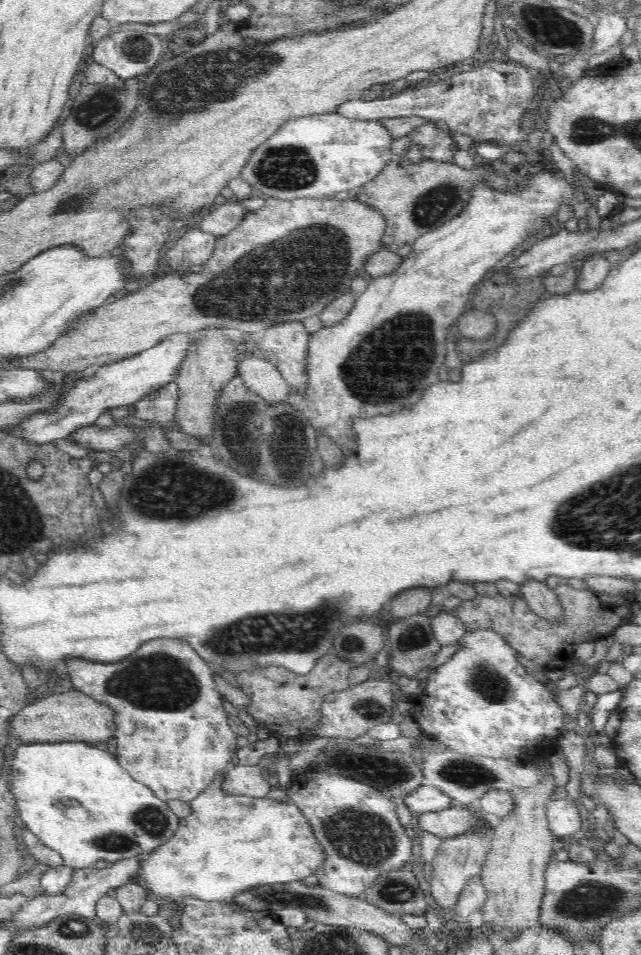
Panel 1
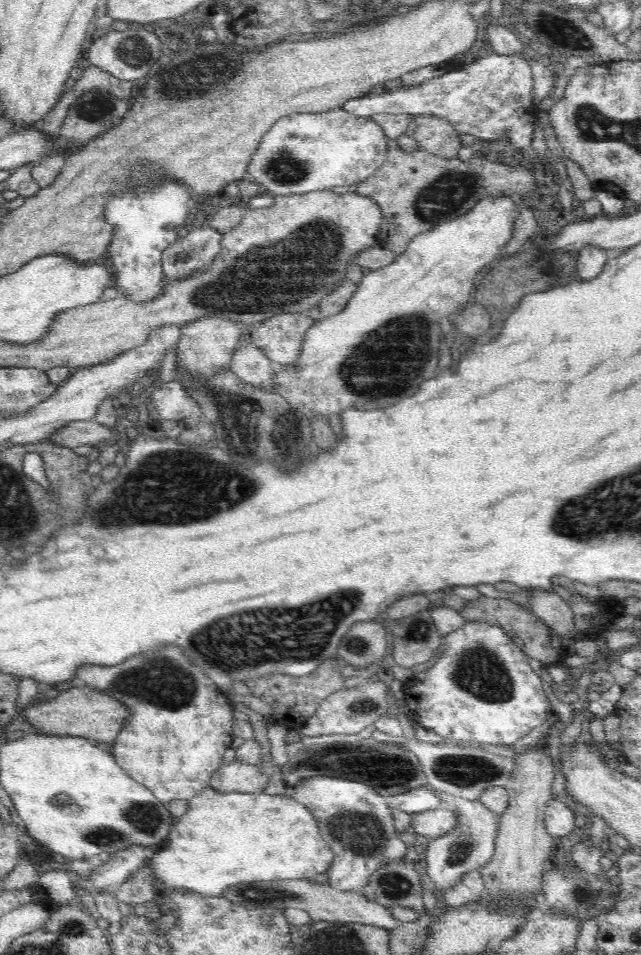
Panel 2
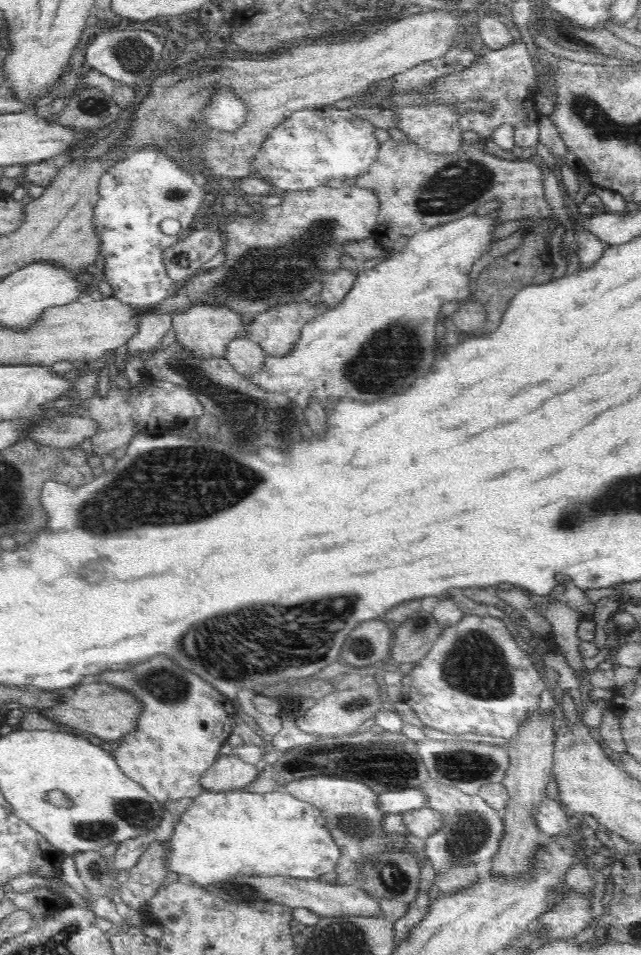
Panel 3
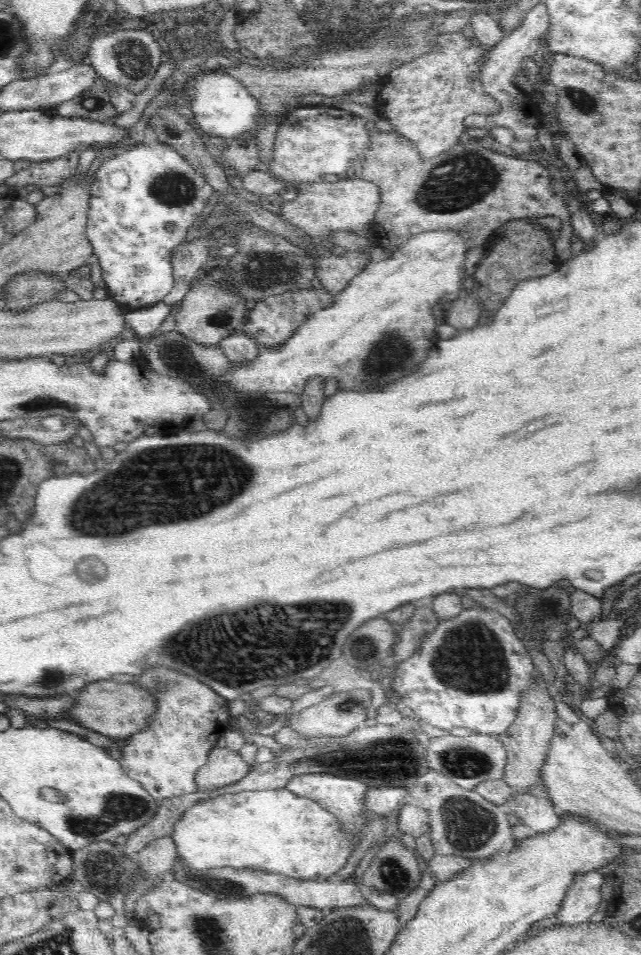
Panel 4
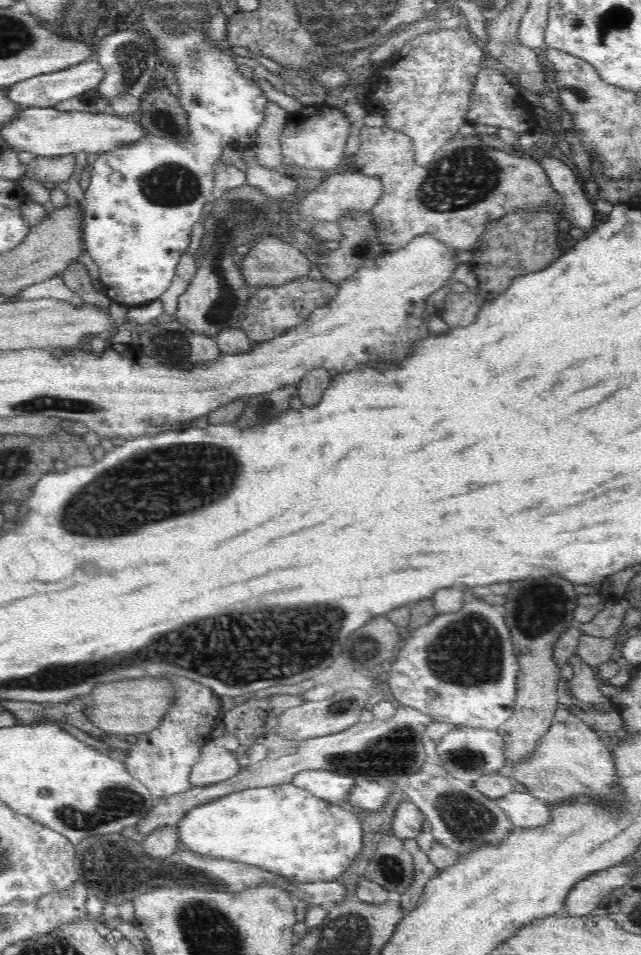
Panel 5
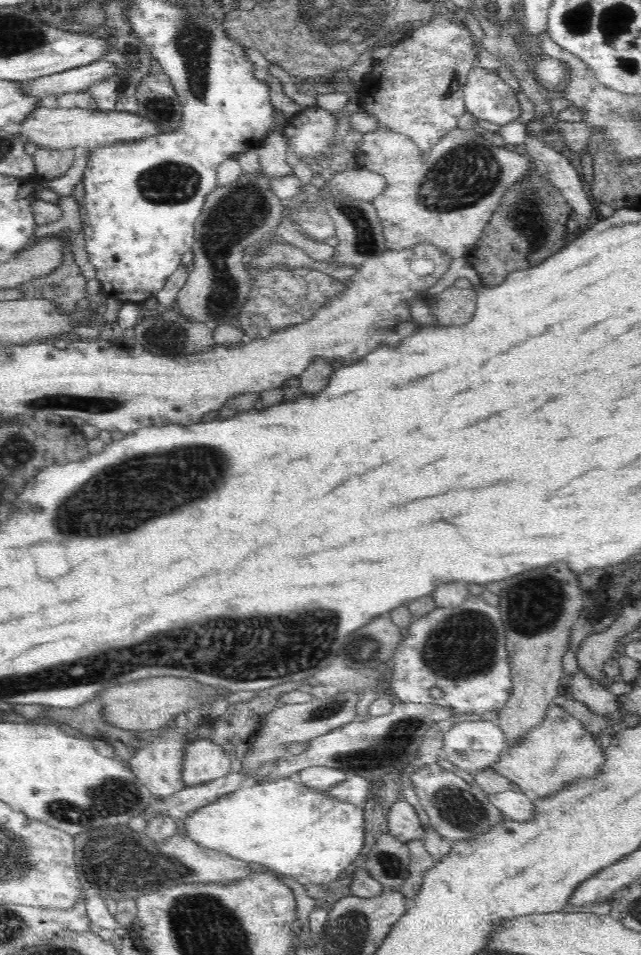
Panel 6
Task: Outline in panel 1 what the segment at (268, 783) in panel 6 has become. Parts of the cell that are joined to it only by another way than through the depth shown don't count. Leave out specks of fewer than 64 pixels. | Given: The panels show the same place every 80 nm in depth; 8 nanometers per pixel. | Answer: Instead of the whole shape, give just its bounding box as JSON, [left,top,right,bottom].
[136,780,326,903]

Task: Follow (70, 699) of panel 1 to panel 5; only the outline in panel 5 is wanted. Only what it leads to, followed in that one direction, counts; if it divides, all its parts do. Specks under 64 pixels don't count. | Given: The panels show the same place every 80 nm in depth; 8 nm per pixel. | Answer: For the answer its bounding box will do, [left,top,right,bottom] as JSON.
[83,676,175,738]

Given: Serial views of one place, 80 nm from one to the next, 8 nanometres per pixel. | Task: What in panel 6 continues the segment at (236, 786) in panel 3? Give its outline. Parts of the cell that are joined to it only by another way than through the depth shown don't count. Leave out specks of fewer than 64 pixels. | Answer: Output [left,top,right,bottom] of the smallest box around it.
[182,738,232,787]

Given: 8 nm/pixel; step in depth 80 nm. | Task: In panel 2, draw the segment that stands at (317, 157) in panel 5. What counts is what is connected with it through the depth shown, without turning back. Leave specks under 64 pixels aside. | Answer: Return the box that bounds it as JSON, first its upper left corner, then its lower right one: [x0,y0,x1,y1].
[246,107,390,196]

